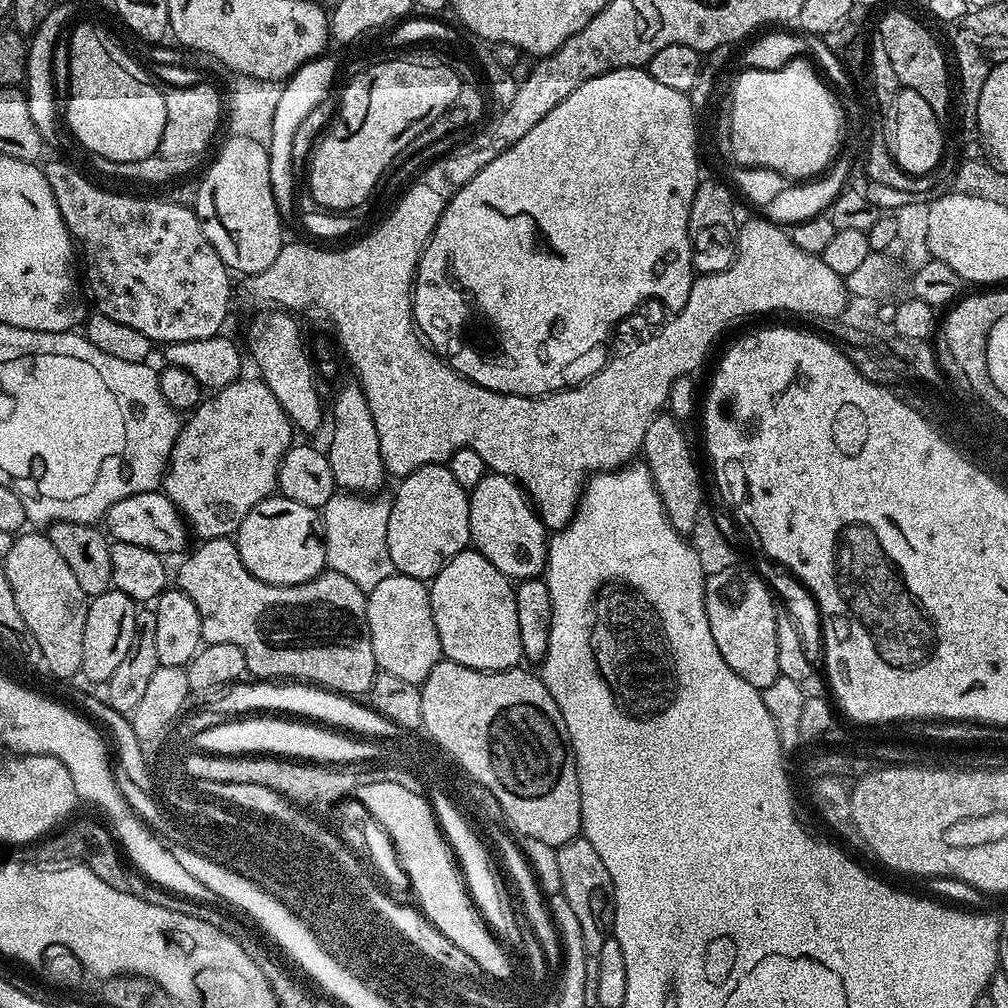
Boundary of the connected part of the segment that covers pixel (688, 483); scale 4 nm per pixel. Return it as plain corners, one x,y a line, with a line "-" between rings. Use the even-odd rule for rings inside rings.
671,414
654,417
650,426
646,426
642,460
648,465
668,521
672,523
674,530
689,534
688,532
695,530
700,507
704,504
704,488
700,485
700,468
692,457
692,448
688,445
684,427
685,425

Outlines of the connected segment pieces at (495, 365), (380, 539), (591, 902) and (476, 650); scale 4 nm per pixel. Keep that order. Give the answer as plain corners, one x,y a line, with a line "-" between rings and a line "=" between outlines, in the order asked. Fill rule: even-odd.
616,68
614,71
602,74
598,78
590,78
586,82
582,82
582,86
578,86
578,90
574,90
574,94
562,98
562,102
558,102
558,106
554,106
554,110
550,110
550,114
546,114
546,118
542,118
542,122
538,122
538,126
534,126
534,130
530,130
530,134
526,134
526,138
514,142
514,146
510,146
510,150
498,154
498,158
494,158
494,162
482,166
482,170
478,170
478,174
474,174
474,178
470,178
470,182
459,185
453,191
456,193
447,197
442,218
438,218
438,226
428,240
424,253
420,256
420,261
416,267
416,282
412,285
412,316
416,320
416,326
421,337
427,341
432,351
441,360
447,360
449,366
458,374
462,374
467,380
478,386
486,386
486,390
494,390
502,394
514,394
515,396
544,396
548,392
557,392
565,387
564,374
571,364
588,355
599,344
606,343
608,335
612,332
612,327
619,320
626,319
643,300
648,300
653,296
654,299
661,300
669,308
669,313
672,314
679,312
682,306
686,306
694,279
692,243
688,237
688,219
690,218
690,206
694,202
696,188
702,179
700,156
696,153
696,118
698,118
697,113
693,111
689,97
685,93
670,90
670,86
665,86
663,82
657,82
654,78
650,78
650,74
644,68
-
475,312
488,323
488,328
492,331
493,344
489,346
488,352
484,352
483,346
476,341
475,334
468,332
468,319
=
337,492
320,512
326,546
326,566
333,572
344,574
366,594
396,572
386,543
391,501
382,497
=
583,835
576,836
570,842
566,842
562,847
556,849
556,857
558,858
558,875
562,878
559,895
564,896
566,902
570,902
570,910
574,910
575,916
578,917
578,926
582,926
584,955
588,957
589,961
594,962
602,950
602,942
610,939
612,931
614,886
610,882
610,873
606,871
602,858
598,858
598,850
594,850
594,846
590,846
590,842
585,840
=
481,552
454,554
430,581
428,597
440,650
447,659
483,672
505,672
521,663
524,651
518,634
516,589

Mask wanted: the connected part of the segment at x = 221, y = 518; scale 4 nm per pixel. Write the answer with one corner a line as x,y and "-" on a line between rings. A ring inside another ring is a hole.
259,378
236,380
230,386
213,391
196,408
191,409
172,448
162,491
170,498
170,502
174,502
193,537
200,536
196,538
201,541
223,536
235,537
242,518
246,518
246,514
250,514
250,510
254,510
258,502
277,491
276,475
286,450
294,443
292,432
294,433
292,419
278,404
278,398
270,394
264,381

